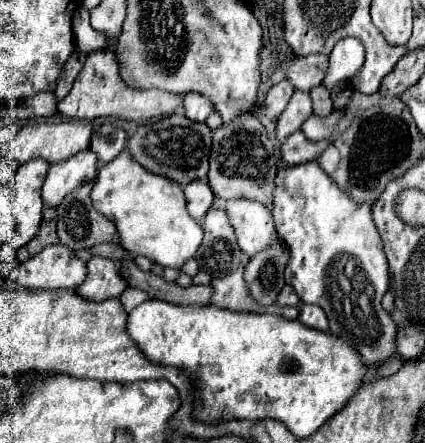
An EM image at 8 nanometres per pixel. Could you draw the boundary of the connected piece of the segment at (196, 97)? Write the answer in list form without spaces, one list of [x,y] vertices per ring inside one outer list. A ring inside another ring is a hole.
[[[198,92],[184,94],[184,108],[186,108],[186,116],[194,122],[206,122],[206,118],[214,112],[212,102],[200,96]]]

